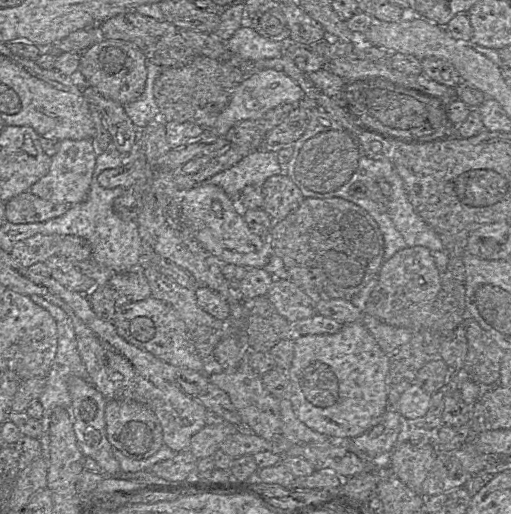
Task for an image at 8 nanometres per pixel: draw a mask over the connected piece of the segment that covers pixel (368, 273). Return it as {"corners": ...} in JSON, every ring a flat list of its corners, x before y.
{"corners":[[310,197,304,198,303,202,294,212,290,213,283,220,274,221,271,230,266,237,272,254,276,255,283,261,289,279,300,289,302,289,315,303,330,299,351,300,351,298,353,298,360,290,362,290,371,279,377,276,383,264,384,238,376,221,362,207,356,205,351,201,338,197,324,199]]}

